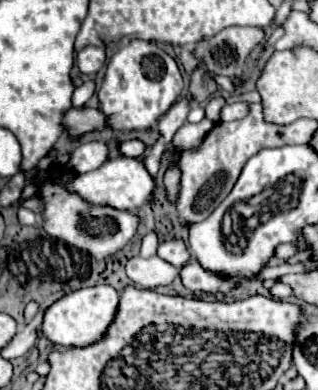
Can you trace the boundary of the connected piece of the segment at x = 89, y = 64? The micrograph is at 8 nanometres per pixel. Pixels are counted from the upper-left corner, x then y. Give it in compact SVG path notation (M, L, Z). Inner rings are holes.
M85 47L77 53L77 67L85 75L97 73L105 65L105 49L103 47Z

